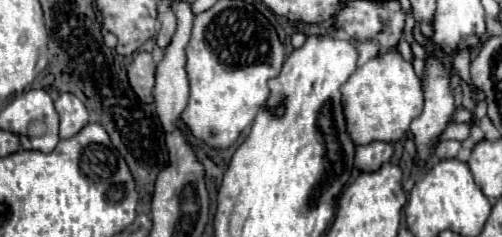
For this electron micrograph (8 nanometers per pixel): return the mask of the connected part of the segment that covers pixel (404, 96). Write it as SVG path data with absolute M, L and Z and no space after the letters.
M396 48L382 50L376 58L362 64L342 86L342 100L350 138L356 144L370 144L374 140L398 142L424 108L420 78L416 76L412 62L404 60Z

